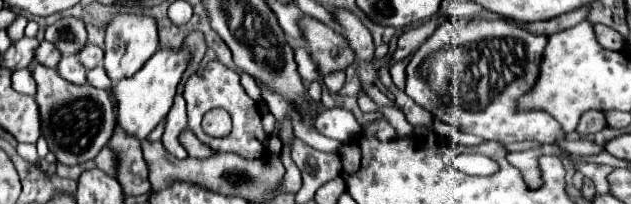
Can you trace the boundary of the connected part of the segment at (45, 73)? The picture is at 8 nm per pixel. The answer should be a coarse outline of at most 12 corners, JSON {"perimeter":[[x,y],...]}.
{"perimeter":[[37,63],[41,133],[65,165],[113,135],[107,93]]}

